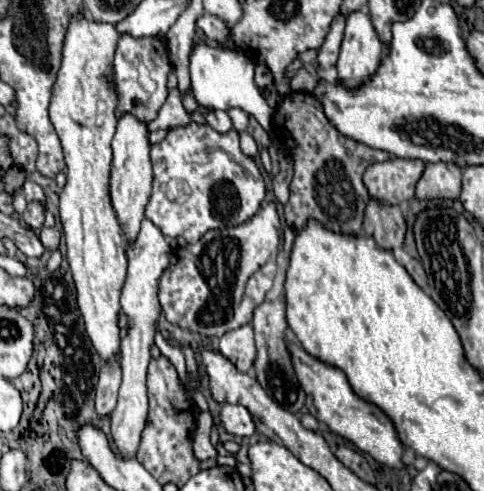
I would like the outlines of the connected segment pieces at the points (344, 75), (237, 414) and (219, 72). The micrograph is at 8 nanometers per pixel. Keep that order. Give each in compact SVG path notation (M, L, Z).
M364 10L346 16L346 30L338 58L338 78L344 86L360 86L380 66L382 42Z
M224 404L220 410L220 422L232 436L252 436L256 432L250 412L240 404Z
M194 44L190 52L190 80L192 80L192 92L200 106L206 106L212 110L214 108L228 110L232 106L242 108L250 116L254 116L264 130L270 130L270 120L274 110L266 104L258 86L254 84L254 62L246 58L240 50L224 52L208 44Z

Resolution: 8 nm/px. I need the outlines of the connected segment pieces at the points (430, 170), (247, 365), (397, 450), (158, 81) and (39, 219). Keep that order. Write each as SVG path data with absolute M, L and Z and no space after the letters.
M426 164L416 184L416 198L458 198L462 188L462 168L458 164Z
M244 324L232 332L226 332L220 342L218 350L240 370L250 372L254 358L256 358L256 346L254 346L254 332L250 324Z
M288 340L288 352L292 352L292 364L296 368L298 382L306 392L306 408L310 410L310 414L314 418L322 420L324 424L328 424L328 428L334 434L350 440L362 452L370 454L374 460L378 460L386 466L392 466L392 468L400 468L404 446L398 440L398 434L396 434L390 418L378 406L358 398L354 394L354 390L350 388L346 374L340 368L334 368L314 356L310 356L302 346L298 346L292 340Z
M128 34L120 36L116 56L114 56L114 80L118 86L118 108L116 116L132 112L138 120L152 122L168 96L166 76L172 70L164 38L134 38Z
M38 202L28 204L28 210L26 210L26 214L22 214L22 220L28 228L32 228L34 232L40 232L40 228L44 224L44 208Z

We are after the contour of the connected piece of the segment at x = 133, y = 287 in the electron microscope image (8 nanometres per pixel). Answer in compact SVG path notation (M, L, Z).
M142 220L140 232L134 242L124 246L128 268L126 268L126 280L120 294L120 308L128 316L128 334L120 344L120 364L122 364L122 386L118 394L118 404L112 412L112 438L122 458L134 458L140 446L140 434L146 426L148 418L148 396L146 396L146 372L148 364L152 360L150 348L154 346L154 334L156 324L160 320L162 308L158 302L158 280L168 268L170 258L170 244L164 238L164 234L148 220Z

